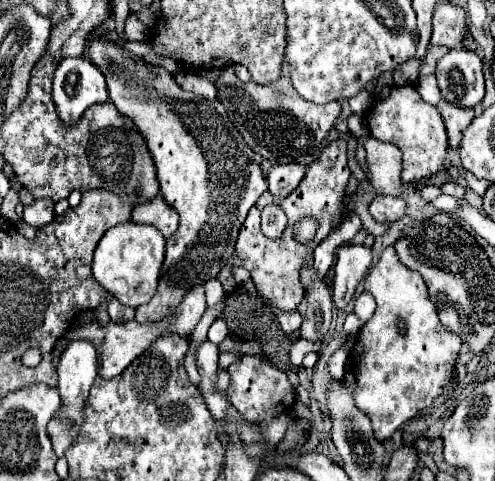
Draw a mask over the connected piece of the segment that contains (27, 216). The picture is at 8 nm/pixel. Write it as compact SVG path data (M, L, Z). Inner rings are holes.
M36 198L32 204L24 206L22 220L30 226L36 226L36 228L50 224L54 220L54 202L48 198Z

